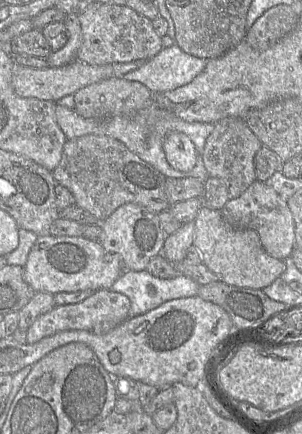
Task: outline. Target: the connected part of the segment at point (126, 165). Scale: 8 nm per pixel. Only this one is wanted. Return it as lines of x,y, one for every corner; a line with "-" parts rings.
89,134
67,140
61,160
52,174
57,184
66,187
73,194
74,205
88,211
101,222
126,203
138,204
156,214
171,207
165,193
166,177
123,143
108,136

